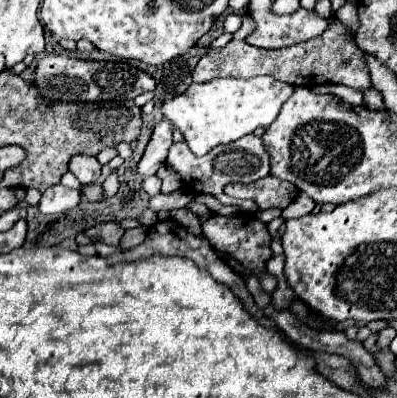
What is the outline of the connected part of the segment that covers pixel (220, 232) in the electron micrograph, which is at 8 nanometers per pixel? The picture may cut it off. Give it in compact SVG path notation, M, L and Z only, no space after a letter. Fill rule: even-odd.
M235 214L235 216L209 216L203 222L203 234L211 242L213 248L219 252L225 252L229 256L235 256L243 266L247 266L253 274L259 274L265 270L265 260L271 258L271 234L267 230L267 224L261 222L253 214Z

